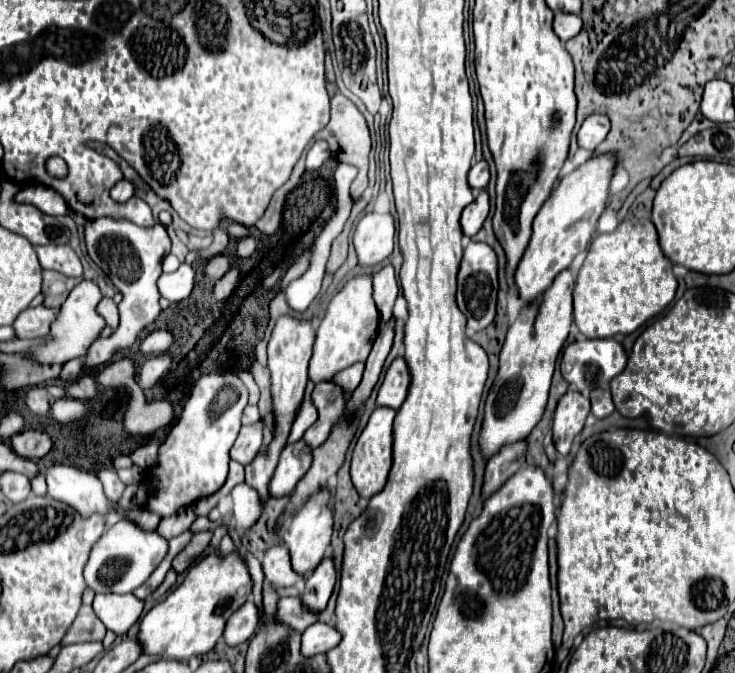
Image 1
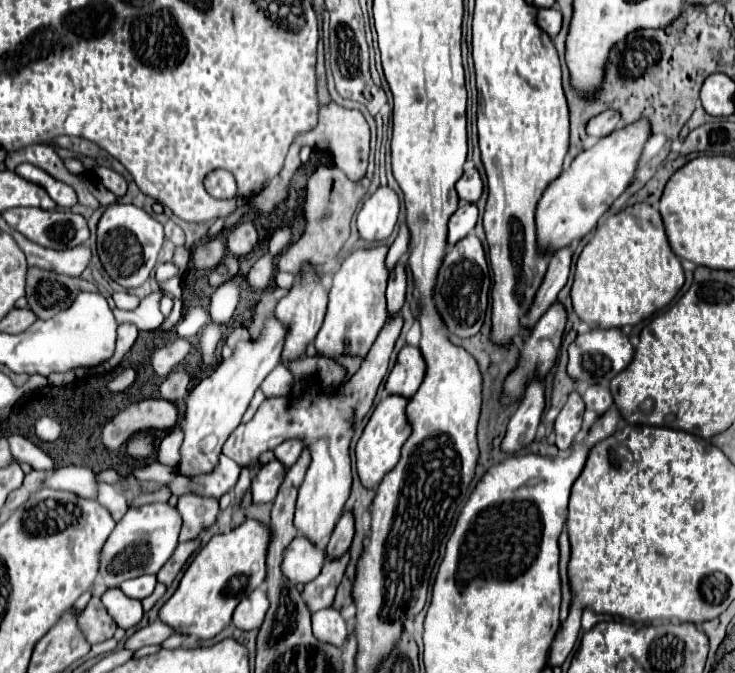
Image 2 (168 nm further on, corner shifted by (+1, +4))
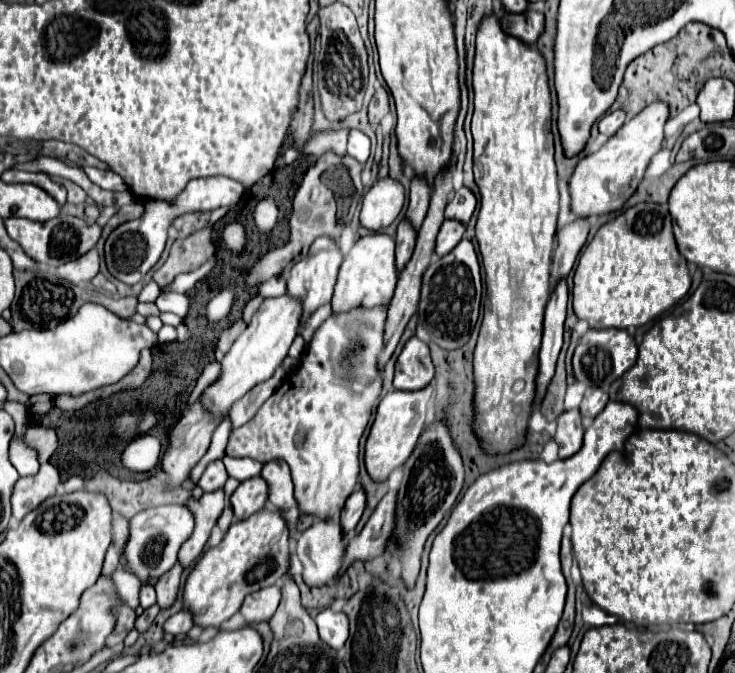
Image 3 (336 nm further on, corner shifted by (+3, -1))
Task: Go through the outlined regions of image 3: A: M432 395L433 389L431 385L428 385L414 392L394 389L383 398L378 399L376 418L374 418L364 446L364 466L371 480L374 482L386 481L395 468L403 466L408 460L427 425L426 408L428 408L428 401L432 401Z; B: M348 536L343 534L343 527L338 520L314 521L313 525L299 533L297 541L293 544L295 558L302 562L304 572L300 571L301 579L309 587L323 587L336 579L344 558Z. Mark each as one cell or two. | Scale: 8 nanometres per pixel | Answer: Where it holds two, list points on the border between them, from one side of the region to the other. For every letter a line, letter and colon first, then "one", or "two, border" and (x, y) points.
A: one
B: one

